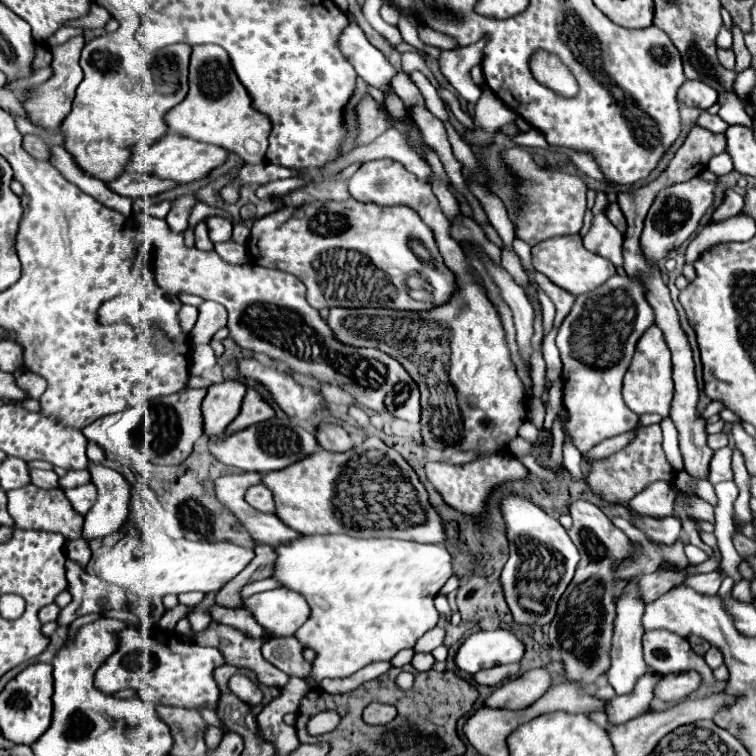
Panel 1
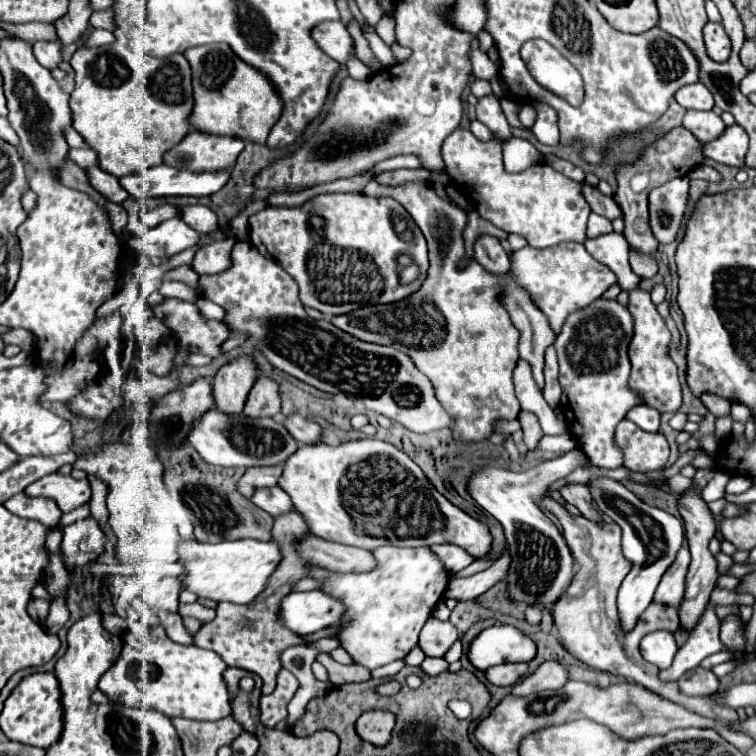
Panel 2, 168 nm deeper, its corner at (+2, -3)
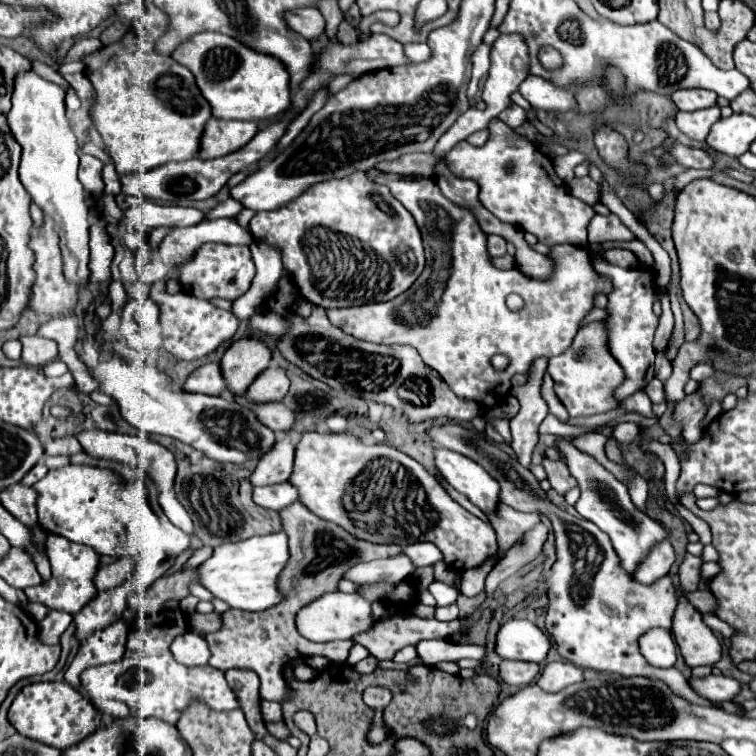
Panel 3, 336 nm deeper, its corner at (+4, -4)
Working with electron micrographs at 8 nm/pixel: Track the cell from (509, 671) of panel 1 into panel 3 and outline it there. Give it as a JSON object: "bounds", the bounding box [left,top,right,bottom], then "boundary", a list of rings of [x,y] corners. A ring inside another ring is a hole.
{"bounds":[500,660,540,686],"boundary":[[[502,660],[500,664],[500,678],[510,686],[528,686],[536,680],[540,672],[538,664],[532,662],[514,662],[514,660]]]}

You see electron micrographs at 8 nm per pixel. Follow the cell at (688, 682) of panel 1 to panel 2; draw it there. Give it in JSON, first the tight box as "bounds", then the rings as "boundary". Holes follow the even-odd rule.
{"bounds":[678,667,720,695],"boundary":[[[696,667],[694,671],[688,671],[678,679],[680,691],[686,695],[714,695],[720,689],[720,679],[702,667]]]}

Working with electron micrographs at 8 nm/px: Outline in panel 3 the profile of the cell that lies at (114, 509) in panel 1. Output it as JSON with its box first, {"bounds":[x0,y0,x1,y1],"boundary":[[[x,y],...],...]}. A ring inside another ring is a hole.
{"bounds":[24,534,100,614],"boundary":[[[48,534],[46,536],[46,554],[52,564],[52,580],[44,586],[32,586],[26,588],[24,594],[28,600],[36,600],[46,604],[48,608],[60,608],[70,614],[78,614],[94,596],[98,596],[98,588],[94,584],[96,572],[100,568],[100,554],[92,546],[72,542],[60,534]]]}

